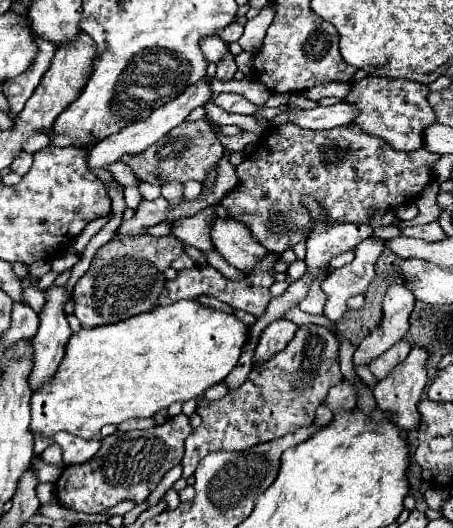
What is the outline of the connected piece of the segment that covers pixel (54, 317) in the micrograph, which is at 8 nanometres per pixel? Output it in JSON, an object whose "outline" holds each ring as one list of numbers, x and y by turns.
{"outline":[[53,286,53,288,45,290,45,306,43,306,43,310,39,314,39,330,37,330,35,338,33,338,35,358,33,358,33,372,29,376,29,384,31,384,33,390,37,390,39,386,43,386,45,382,51,380,51,376,55,374,55,370,57,370,61,358,63,358,65,342,71,336,71,328,69,328,65,312,63,312,69,298,71,298,71,294,67,292,65,286]]}

